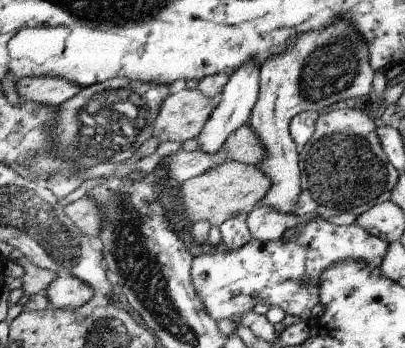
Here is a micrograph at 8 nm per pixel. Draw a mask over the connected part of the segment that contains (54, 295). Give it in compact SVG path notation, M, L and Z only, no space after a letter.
M69 276L53 278L44 294L48 303L55 308L75 309L87 304L94 295L94 291L84 281L75 276Z

